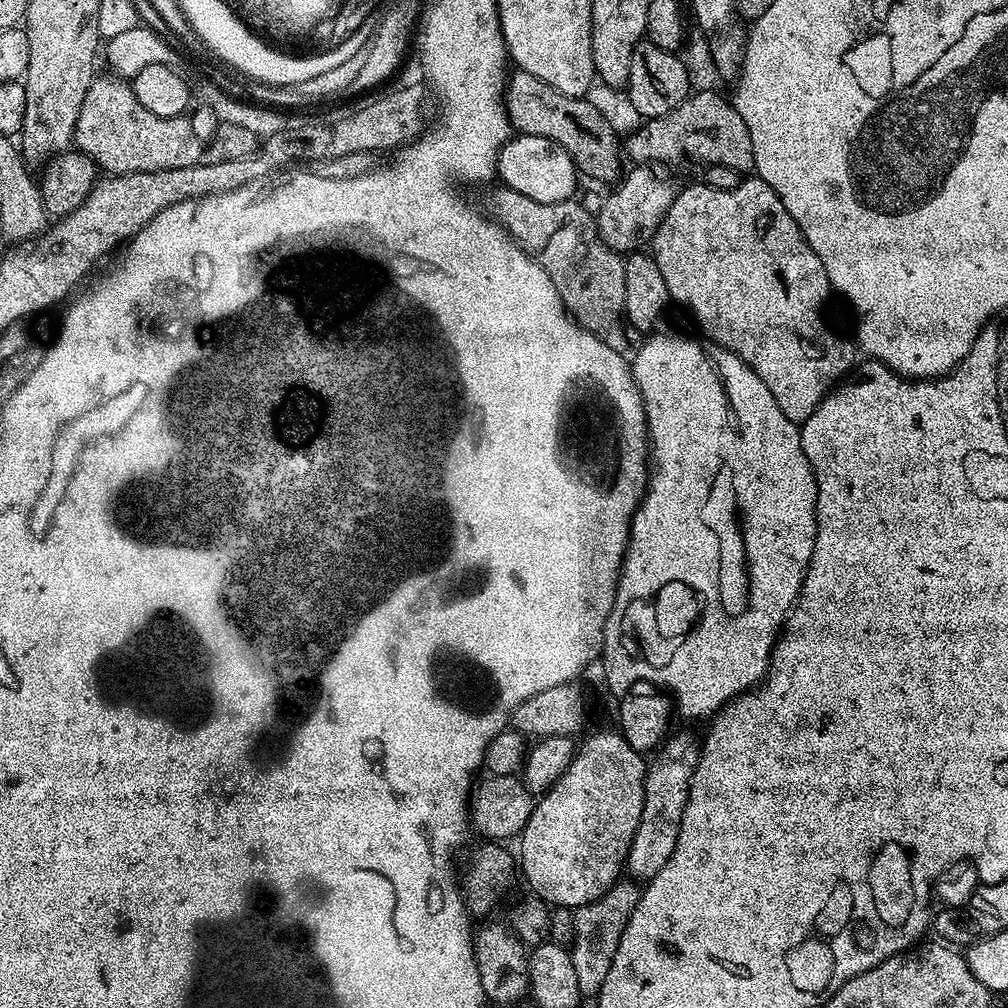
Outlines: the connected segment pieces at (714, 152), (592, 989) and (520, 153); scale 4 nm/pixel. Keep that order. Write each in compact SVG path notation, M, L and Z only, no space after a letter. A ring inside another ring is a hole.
M693 91L670 114L651 117L629 140L626 140L626 156L636 166L648 166L660 164L680 164L684 160L684 152L699 166L715 166L728 168L731 172L748 174L756 167L754 162L754 142L750 142L750 130L746 130L746 122L742 122L742 114L727 99L724 100L716 92Z
M630 880L617 881L594 902L587 903L573 911L575 938L570 947L574 971L577 973L579 992L583 997L594 998L599 995L602 983L610 972L614 952L621 941L629 914L640 900L641 889Z
M513 135L498 154L496 176L503 187L518 190L518 194L526 194L526 198L534 198L534 202L562 202L577 195L578 173L574 158L570 158L570 154L550 138Z

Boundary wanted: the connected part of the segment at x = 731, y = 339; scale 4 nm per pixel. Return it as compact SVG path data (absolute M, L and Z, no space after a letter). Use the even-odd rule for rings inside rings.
M744 178L741 179L738 186L734 186L734 190L718 190L703 182L692 184L689 188L681 187L677 191L670 210L666 210L658 230L652 235L650 255L658 262L658 270L662 270L662 279L666 281L669 297L675 303L677 300L696 319L697 326L705 332L703 335L711 343L722 346L733 352L738 358L742 358L742 362L746 362L746 366L750 366L750 370L754 370L754 374L758 374L758 378L762 378L762 382L766 382L766 390L770 390L770 394L774 394L774 402L778 402L778 410L782 410L782 414L786 414L786 418L797 422L810 418L810 414L814 414L816 407L824 401L824 397L837 387L838 382L843 381L853 371L854 365L857 363L858 345L851 335L843 336L842 333L832 329L832 324L828 321L828 312L824 309L828 304L828 295L833 295L834 292L832 283L828 281L826 266L822 266L818 254L814 254L814 250L810 250L802 230L794 222L794 218L790 218L786 206L782 206L782 198L778 198L778 194L774 194L774 190L770 190L770 186L765 180Z

